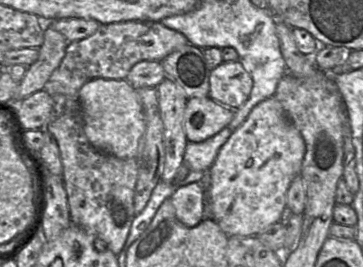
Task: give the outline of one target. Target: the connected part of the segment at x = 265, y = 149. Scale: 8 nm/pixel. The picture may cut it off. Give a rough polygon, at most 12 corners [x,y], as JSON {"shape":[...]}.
{"shape":[[274,97],[208,170],[228,236],[281,221],[304,139]]}

